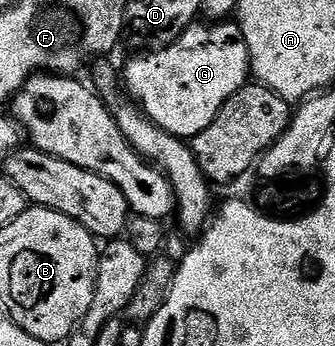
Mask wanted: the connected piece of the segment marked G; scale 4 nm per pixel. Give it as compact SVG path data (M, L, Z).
M201 24L190 25L176 41L162 49L133 55L137 57L126 63L125 73L123 69L123 85L128 96L141 106L150 121L182 139L192 139L199 131L207 131L215 123L215 115L219 115L223 103L251 81L249 52L241 26Z

